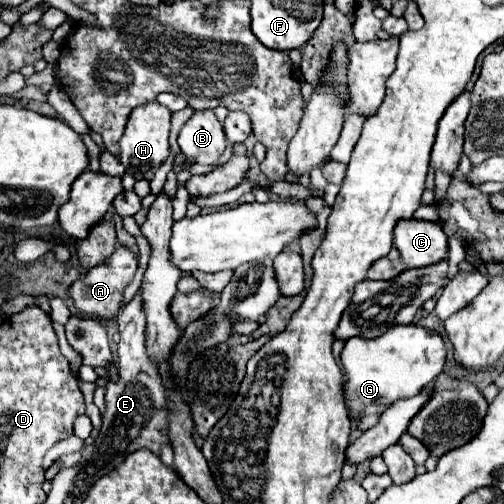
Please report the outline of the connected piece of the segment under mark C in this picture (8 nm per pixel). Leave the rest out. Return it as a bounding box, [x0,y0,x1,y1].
[395,220,449,268]

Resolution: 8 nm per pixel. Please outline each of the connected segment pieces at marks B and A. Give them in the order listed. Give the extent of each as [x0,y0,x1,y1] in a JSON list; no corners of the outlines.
[[179,110,227,164],[69,246,137,322]]

